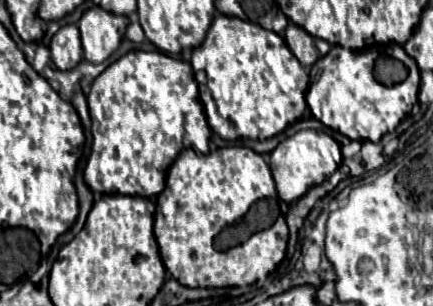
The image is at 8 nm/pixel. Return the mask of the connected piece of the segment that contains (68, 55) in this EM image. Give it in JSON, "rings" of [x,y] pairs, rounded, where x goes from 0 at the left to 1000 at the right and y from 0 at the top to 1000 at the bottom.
{"rings":[[[178,82],[141,88],[122,114],[113,160],[118,160],[118,193],[132,212],[132,225],[141,232],[169,225],[192,193],[192,154],[187,154]]]}

